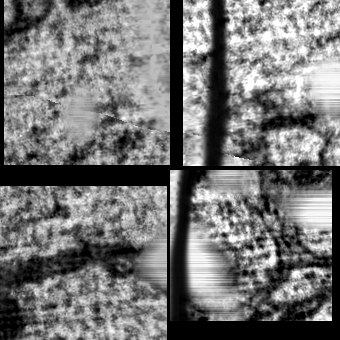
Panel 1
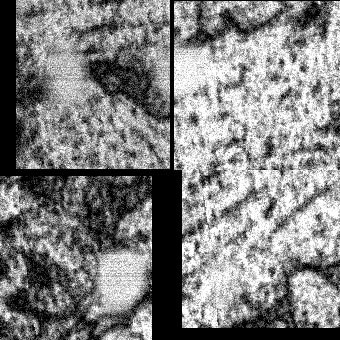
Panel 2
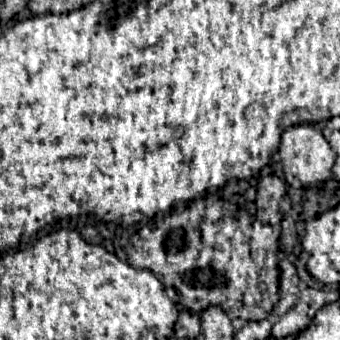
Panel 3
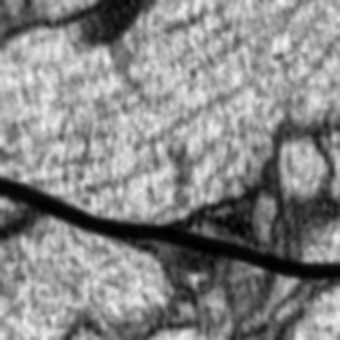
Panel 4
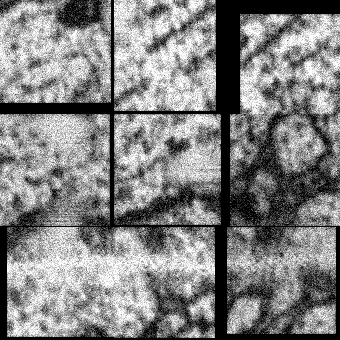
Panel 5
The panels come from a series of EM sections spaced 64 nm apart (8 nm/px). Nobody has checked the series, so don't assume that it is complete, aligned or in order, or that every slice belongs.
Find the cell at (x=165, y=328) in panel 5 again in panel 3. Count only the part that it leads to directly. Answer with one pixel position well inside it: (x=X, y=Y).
(x=189, y=326)

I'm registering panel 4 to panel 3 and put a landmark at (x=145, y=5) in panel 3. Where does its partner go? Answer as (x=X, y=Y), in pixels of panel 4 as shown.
(x=143, y=15)

